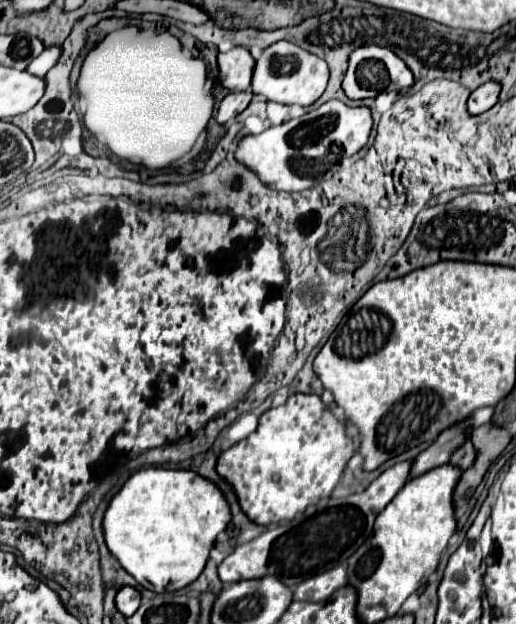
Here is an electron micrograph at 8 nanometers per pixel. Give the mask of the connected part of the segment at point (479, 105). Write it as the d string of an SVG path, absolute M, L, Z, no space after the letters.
M484 82L482 86L478 86L476 92L470 94L468 112L470 114L482 114L482 112L490 110L498 102L498 94L500 94L498 82Z

